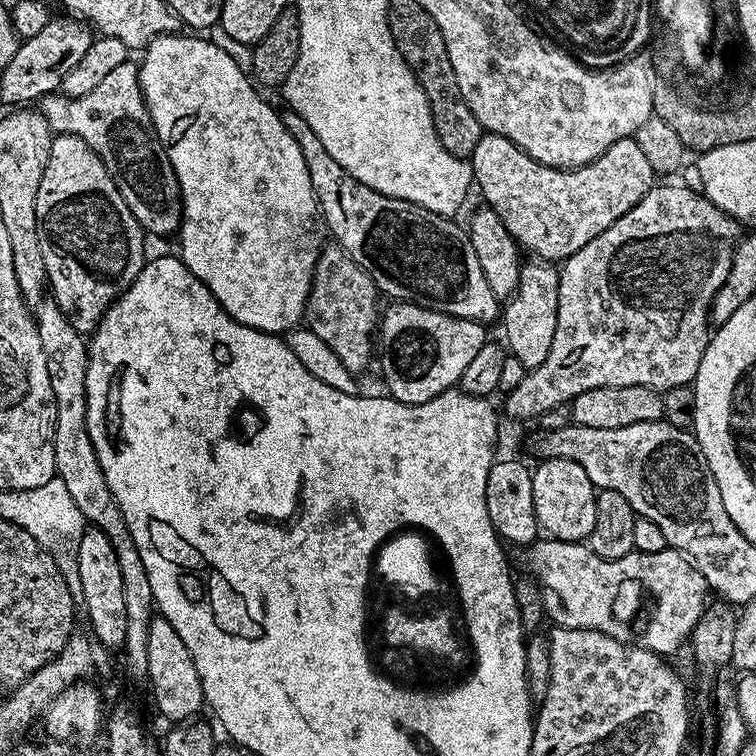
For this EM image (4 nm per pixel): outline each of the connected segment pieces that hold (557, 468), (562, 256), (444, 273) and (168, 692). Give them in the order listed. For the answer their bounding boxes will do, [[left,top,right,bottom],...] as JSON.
[[532,460,597,541],[470,132,654,262],[283,110,502,326],[148,615,205,722]]

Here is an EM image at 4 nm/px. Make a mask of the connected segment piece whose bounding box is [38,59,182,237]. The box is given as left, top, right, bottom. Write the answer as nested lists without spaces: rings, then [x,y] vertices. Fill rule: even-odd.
[[[131,59],[122,62],[122,66],[117,66],[115,70],[110,70],[102,86],[94,86],[90,94],[73,96],[71,99],[63,94],[53,94],[39,101],[38,108],[47,118],[53,133],[82,138],[99,154],[122,198],[126,198],[126,206],[130,206],[134,218],[145,232],[171,237],[179,229],[182,219],[180,183],[170,166],[164,145],[156,139],[156,132],[152,129],[148,107],[144,105],[144,98],[140,94],[140,70]]]

